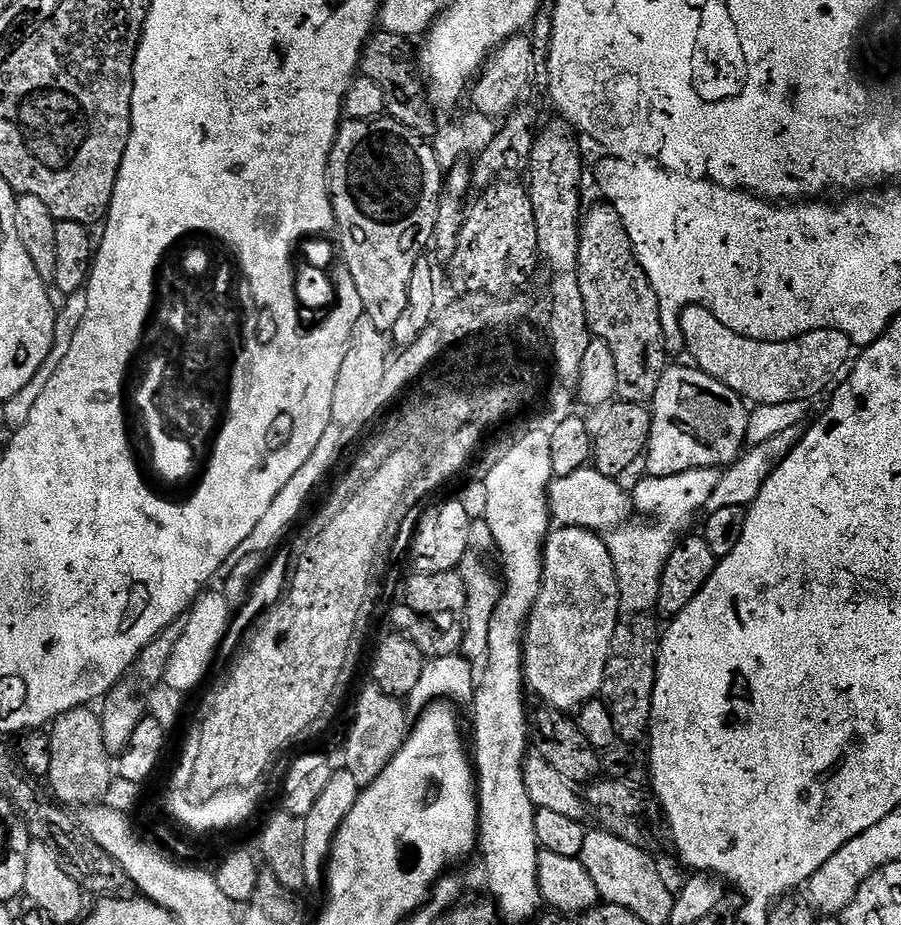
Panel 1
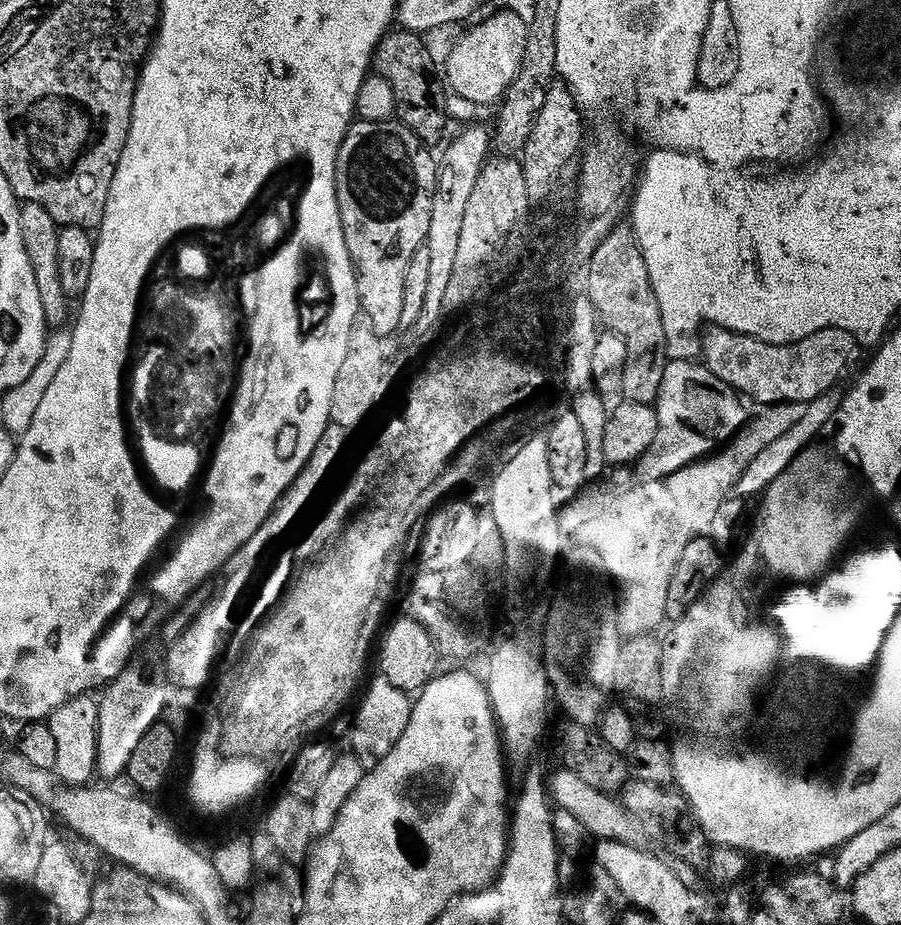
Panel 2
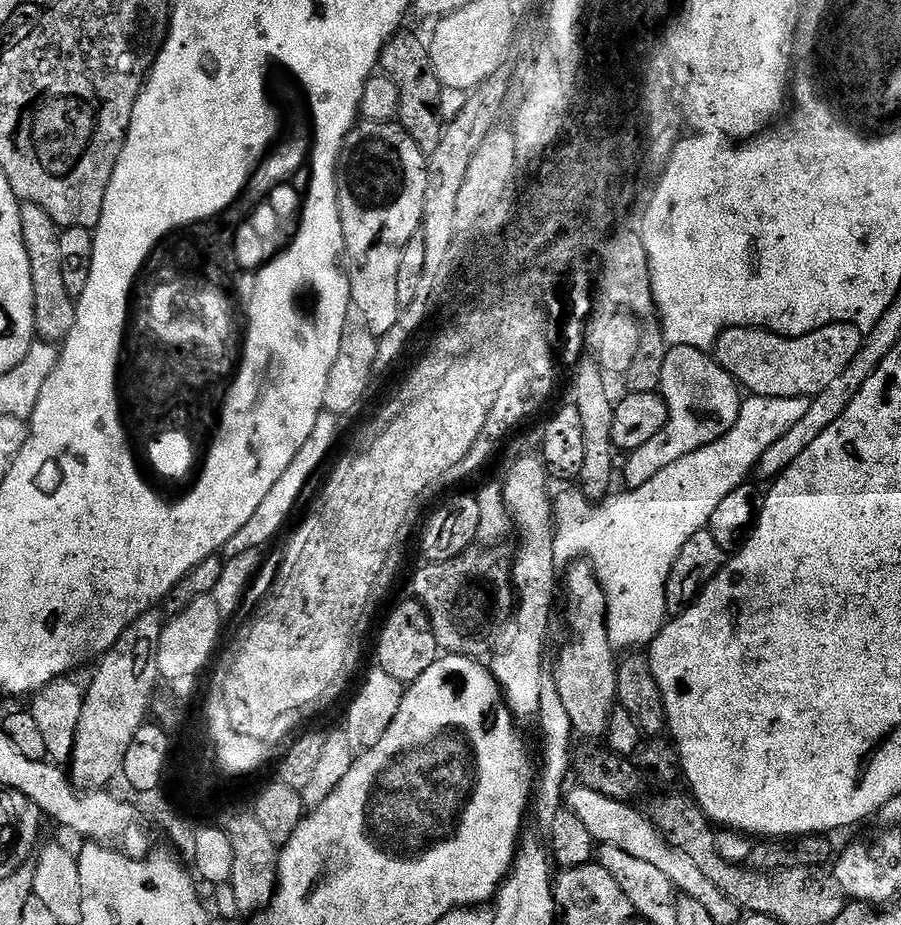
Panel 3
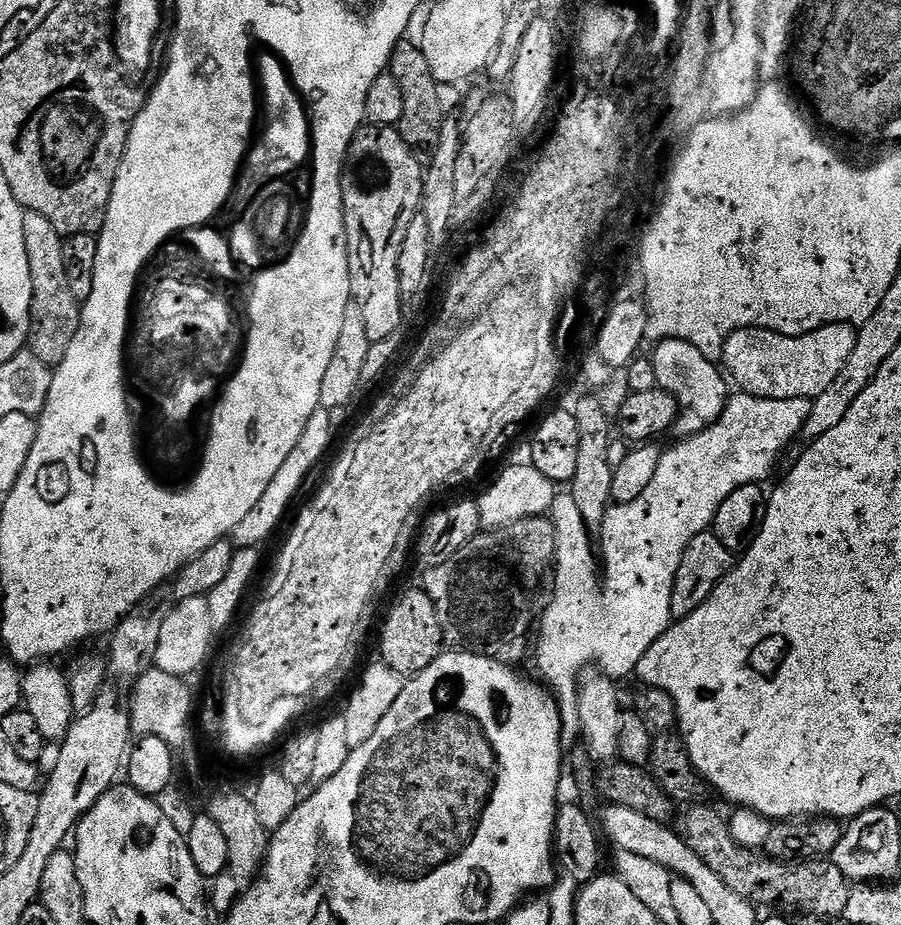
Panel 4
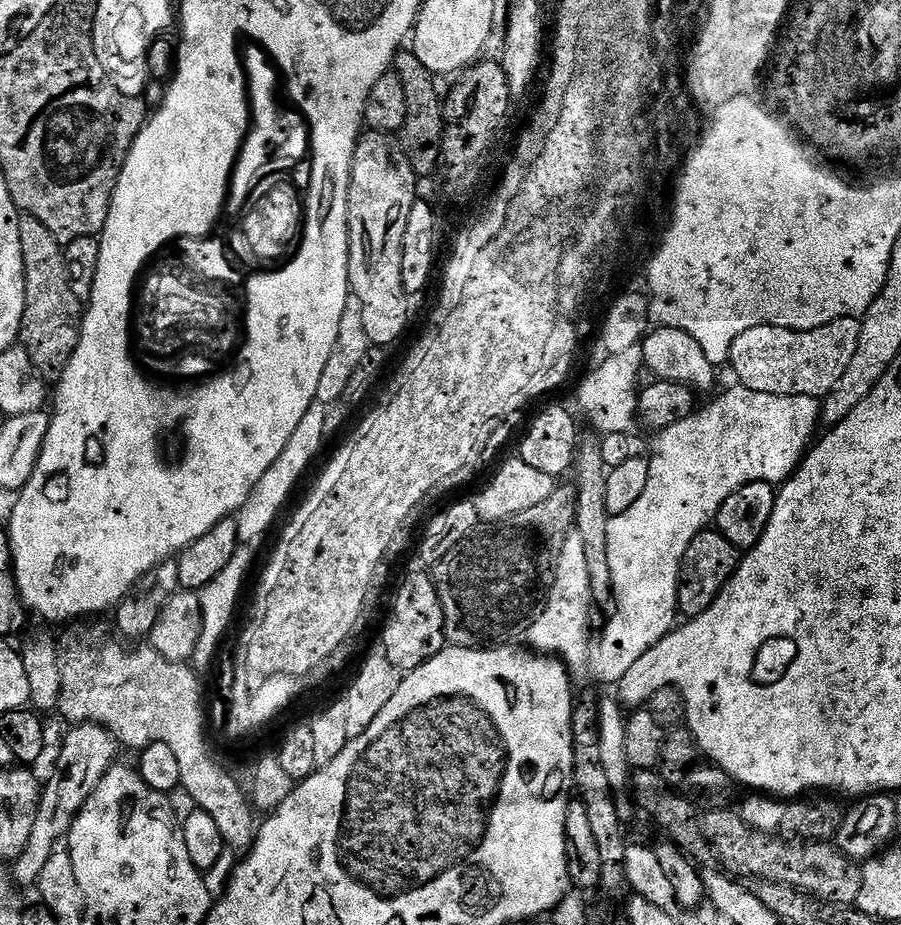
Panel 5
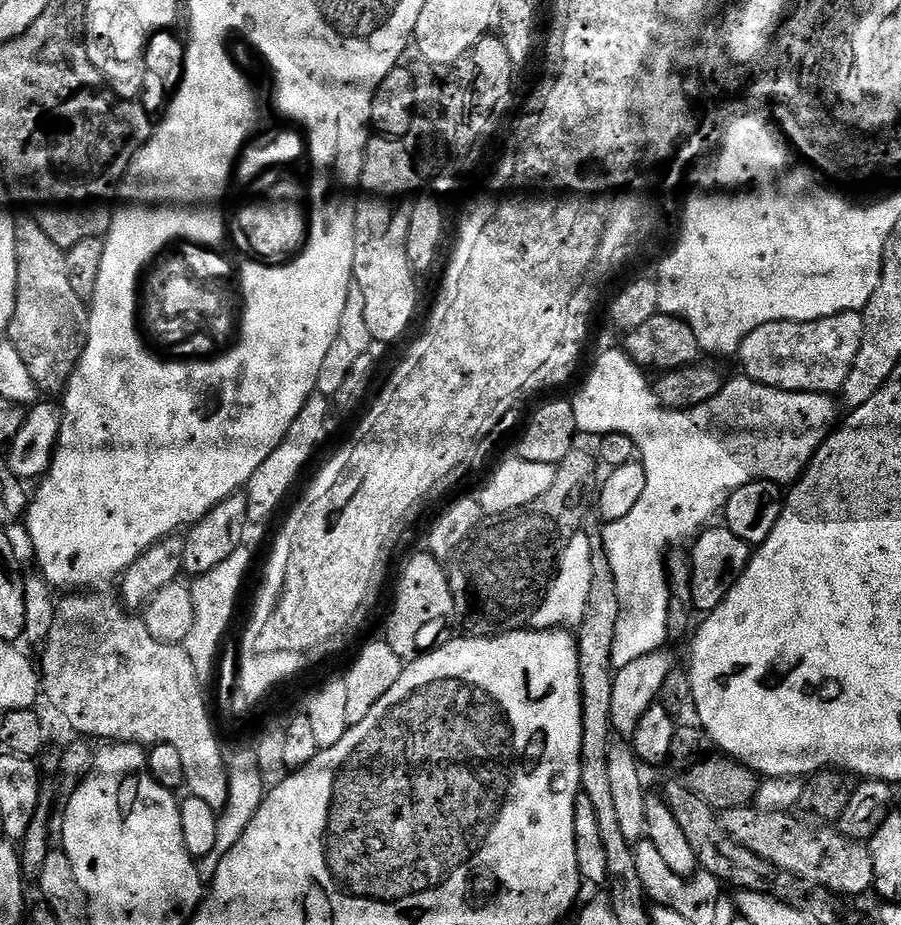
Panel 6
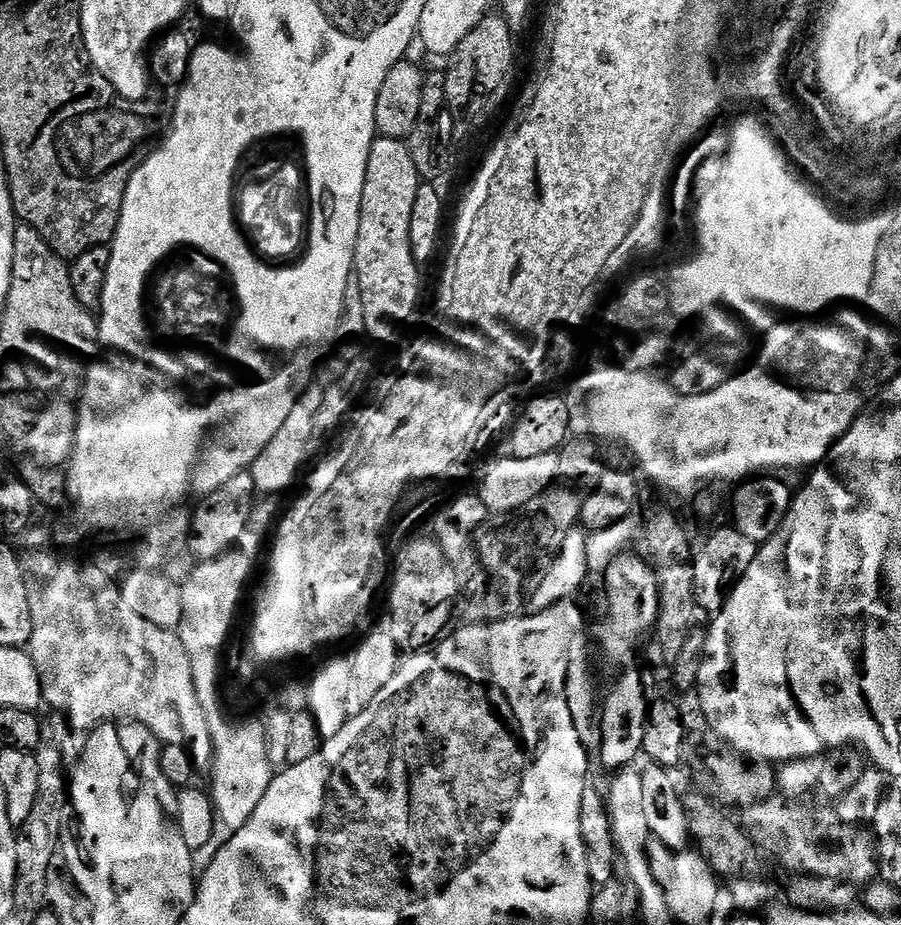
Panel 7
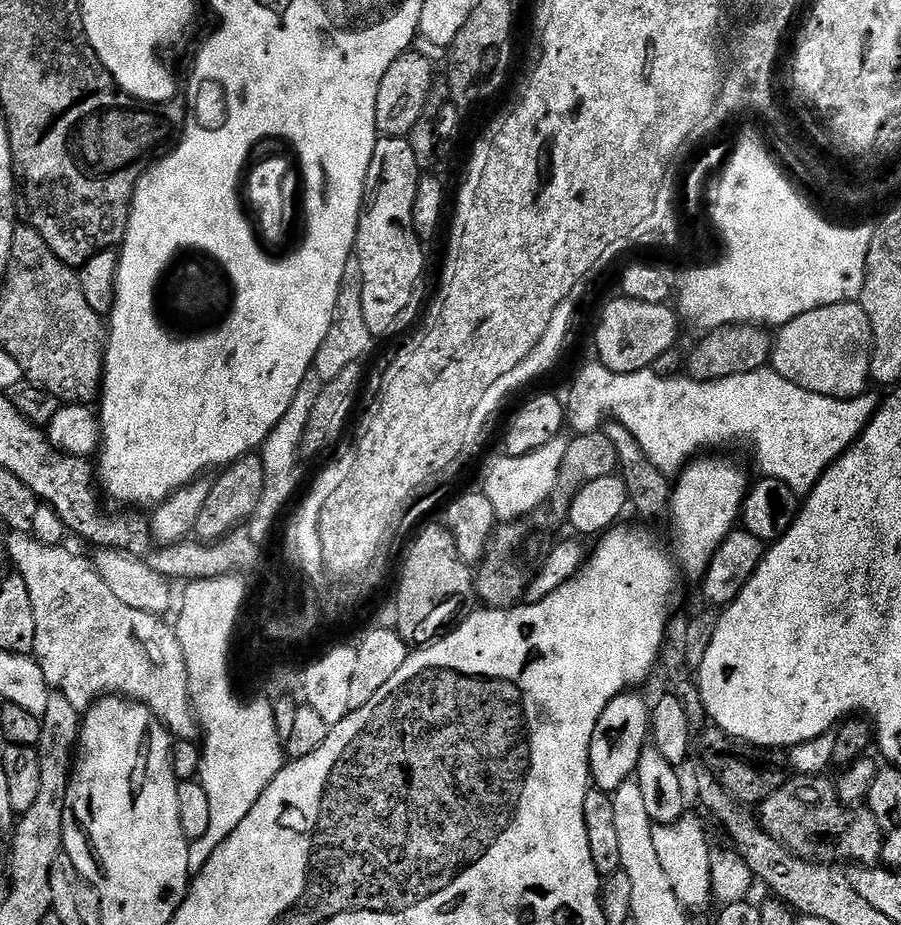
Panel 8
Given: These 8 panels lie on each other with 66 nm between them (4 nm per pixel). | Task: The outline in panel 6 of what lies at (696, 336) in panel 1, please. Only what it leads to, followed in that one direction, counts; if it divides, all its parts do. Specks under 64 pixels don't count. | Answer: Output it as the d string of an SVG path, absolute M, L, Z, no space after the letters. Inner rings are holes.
M843 312L842 314L834 314L830 318L822 318L814 322L770 322L766 326L758 326L758 330L754 330L750 334L746 334L746 338L740 343L740 351L738 353L738 361L744 367L743 375L749 380L765 384L771 388L778 390L786 390L787 392L822 392L825 394L836 394L841 391L846 382L847 375L850 374L851 367L854 366L854 360L858 355L859 347L862 346L863 336L863 318L859 312Z

